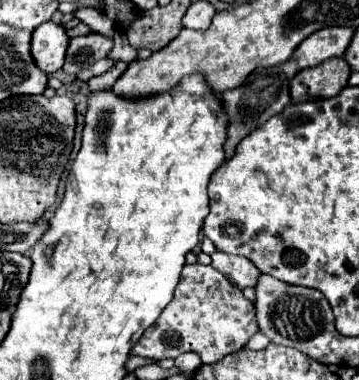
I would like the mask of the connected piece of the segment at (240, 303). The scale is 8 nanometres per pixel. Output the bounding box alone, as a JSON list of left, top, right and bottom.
[131,263,257,363]

